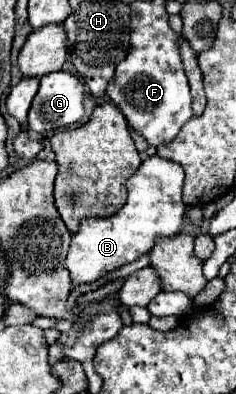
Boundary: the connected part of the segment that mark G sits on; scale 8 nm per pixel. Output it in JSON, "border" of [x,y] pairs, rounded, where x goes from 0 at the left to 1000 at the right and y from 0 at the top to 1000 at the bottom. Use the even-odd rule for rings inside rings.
{"border":[[[288,180],[203,185],[169,201],[169,226],[136,256],[136,272],[119,287],[119,327],[153,338],[186,338],[186,332],[229,332],[280,317],[314,317],[356,292],[347,261],[356,261],[356,211],[322,190]]]}

